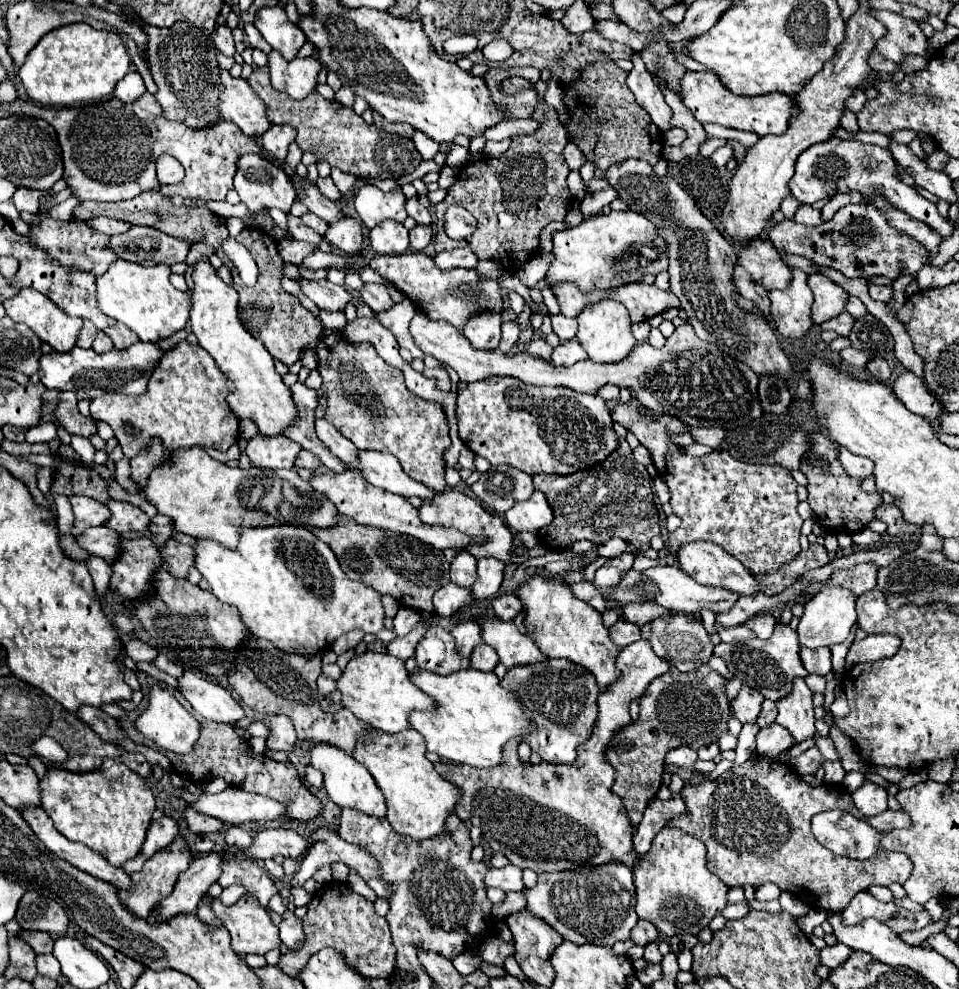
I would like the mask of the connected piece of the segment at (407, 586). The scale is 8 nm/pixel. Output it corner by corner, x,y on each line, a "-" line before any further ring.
340,516
338,526
330,530
318,530
310,528
322,542
326,542
334,554
338,556
338,562
346,576
350,580
358,580
380,594
394,596
402,606
414,608
414,610
428,610
432,612
432,592
438,586
444,586
450,582
448,576
448,560
442,550
436,550
430,544
424,544
416,538
394,534
388,530
374,530
370,526
362,526
354,522
352,518

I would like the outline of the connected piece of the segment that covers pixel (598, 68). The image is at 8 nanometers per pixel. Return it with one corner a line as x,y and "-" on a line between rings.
610,60
586,64
578,72
578,80
562,84
562,104
568,116
566,130
570,140
584,152
586,160
594,164
594,178
606,178
608,168
626,158
646,160
654,166
662,158
664,134
656,128
646,110
636,104
634,94
626,86
628,72

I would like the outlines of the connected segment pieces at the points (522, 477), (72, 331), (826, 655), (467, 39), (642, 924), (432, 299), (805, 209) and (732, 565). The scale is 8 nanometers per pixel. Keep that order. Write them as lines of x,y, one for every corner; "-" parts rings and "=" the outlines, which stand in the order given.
500,464
484,472
480,480
472,484
472,492
488,508
504,514
516,502
528,500
534,492
534,484
530,474
508,464
=
24,288
24,290
20,290
14,298
10,298
10,300
4,302
4,308
6,308
6,314
8,314
14,322
26,324
30,330
34,330
34,334
36,334
42,342
50,344
54,350
58,350
58,352
68,352
68,350
74,348
76,336
78,336
78,332
80,332
80,328
82,328
82,320
64,314
56,304
52,304
52,302
50,302
44,294
40,294
38,290
34,290
34,288
=
802,648
800,650
800,658
802,658
804,668
810,674
826,676
832,670
832,664
830,664
830,648
818,648
818,650
=
473,35
455,36
446,40
443,48
446,53
451,55
469,53
478,48
478,40
=
638,920
636,928
632,930
632,942
634,942
636,946
646,946
646,944
656,942
656,940
658,940
658,930
656,930
650,922
=
406,252
398,256
375,256
370,267
394,284
406,298
410,298
416,310
424,312
432,320
444,320
452,324
458,332
464,330
464,324
482,312
504,312
502,284
498,278
482,278
476,270
452,268
442,270
434,264
434,258
424,252
=
802,204
798,210
796,210
796,216
794,216
794,222
800,222
800,224
806,224
806,226
818,226
822,224
822,214
818,208
812,208
810,204
=
692,542
688,546
682,546
682,550
678,552
678,562
686,574
690,574
696,582
700,582
704,586
726,588
738,596
754,596
754,594
762,592
756,576
750,574
750,570
746,570
746,566
742,562
732,558
728,552
724,552
714,542

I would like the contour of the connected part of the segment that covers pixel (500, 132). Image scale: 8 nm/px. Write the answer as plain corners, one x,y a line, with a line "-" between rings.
526,118
526,120
504,120
504,122
498,122
490,128
484,130
484,138
486,140
504,140
504,138
510,138
514,134
530,134
538,130
538,122
532,120
532,118

